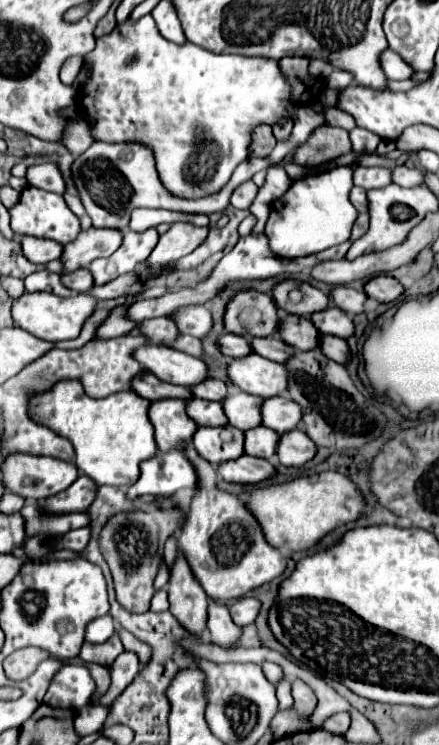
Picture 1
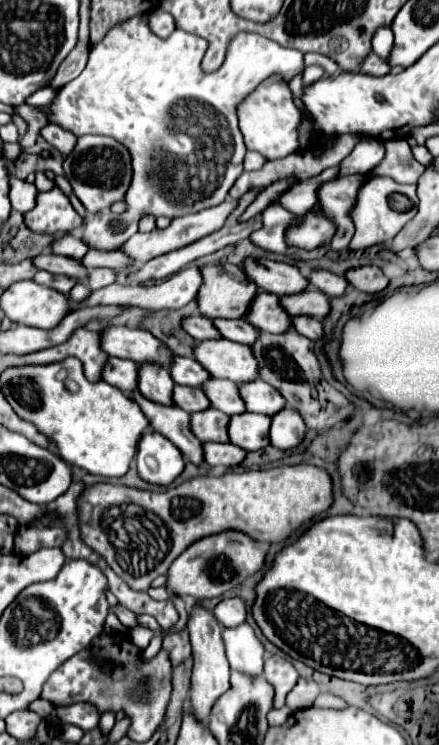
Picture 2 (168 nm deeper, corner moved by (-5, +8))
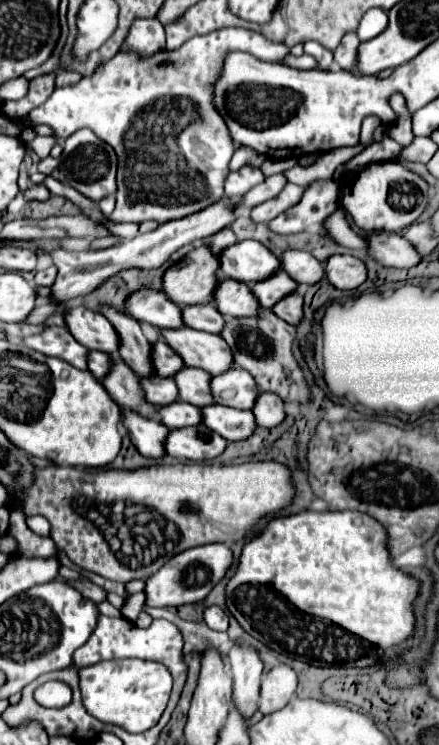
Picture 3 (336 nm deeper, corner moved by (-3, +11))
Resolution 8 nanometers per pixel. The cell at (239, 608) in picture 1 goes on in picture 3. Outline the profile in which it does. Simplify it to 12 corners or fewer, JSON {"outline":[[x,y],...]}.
{"outline":[[219,606],[205,608],[203,620],[213,630],[229,628],[229,614]]}

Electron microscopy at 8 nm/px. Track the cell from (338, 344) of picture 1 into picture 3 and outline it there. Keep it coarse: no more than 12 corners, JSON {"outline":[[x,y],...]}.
{"outline":[[299,292],[275,304],[275,314],[287,324],[303,320],[303,296]]}

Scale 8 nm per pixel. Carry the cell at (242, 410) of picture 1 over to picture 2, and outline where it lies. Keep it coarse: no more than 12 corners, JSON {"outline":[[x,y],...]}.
{"outline":[[211,377],[201,385],[211,407],[239,415],[237,383]]}

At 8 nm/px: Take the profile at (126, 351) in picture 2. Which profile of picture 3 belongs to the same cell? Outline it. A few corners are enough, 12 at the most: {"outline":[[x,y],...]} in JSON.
{"outline":[[75,306],[67,328],[89,350],[117,356],[117,330],[103,314]]}

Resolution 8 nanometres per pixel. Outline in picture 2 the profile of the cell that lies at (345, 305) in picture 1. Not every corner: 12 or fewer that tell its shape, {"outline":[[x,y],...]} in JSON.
{"outline":[[313,269],[307,279],[327,297],[339,297],[349,287],[345,277]]}

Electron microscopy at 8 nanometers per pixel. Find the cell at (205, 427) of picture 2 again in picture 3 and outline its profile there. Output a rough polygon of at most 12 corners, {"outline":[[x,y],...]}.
{"outline":[[175,402],[159,408],[169,430],[199,426],[199,406]]}

